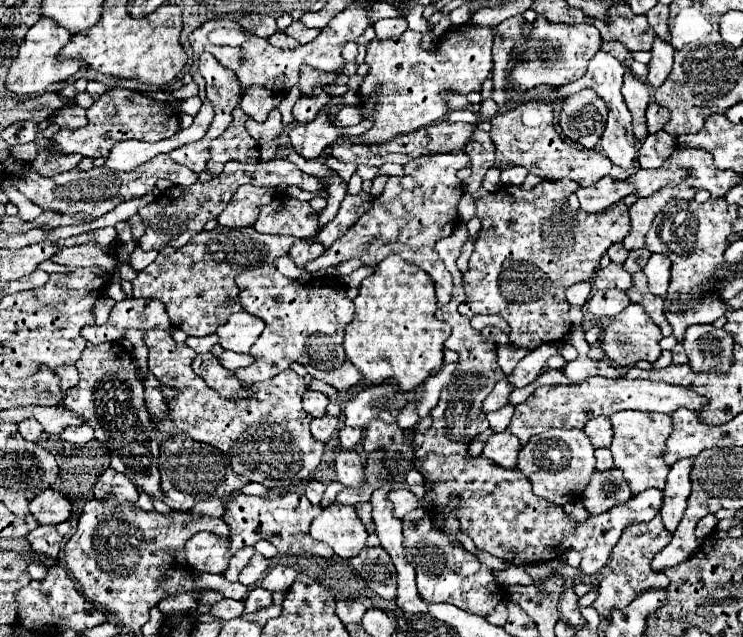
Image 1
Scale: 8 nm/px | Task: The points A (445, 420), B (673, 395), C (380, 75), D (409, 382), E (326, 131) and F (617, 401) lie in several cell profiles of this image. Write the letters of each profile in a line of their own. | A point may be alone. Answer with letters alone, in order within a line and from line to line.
A
B F
C
D
E

